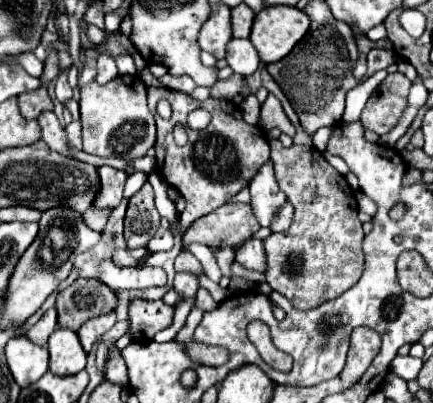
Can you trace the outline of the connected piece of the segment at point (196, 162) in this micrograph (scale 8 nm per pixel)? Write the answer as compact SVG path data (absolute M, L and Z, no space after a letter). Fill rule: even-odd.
M149 86L147 88L147 102L149 102L149 110L155 114L157 118L157 142L155 142L155 150L157 150L157 170L159 174L167 180L169 186L177 188L179 194L187 200L187 206L185 210L179 214L179 220L177 224L171 226L171 234L173 236L181 236L197 218L213 212L215 208L219 208L223 202L231 200L237 192L241 192L243 188L249 186L251 178L257 174L257 170L265 164L265 160L269 160L269 142L263 134L263 130L259 126L251 126L243 120L241 116L241 110L231 102L231 100L219 100L219 98L207 98L205 102L199 102L195 98L191 98L189 94L181 92L181 90L169 90L169 88L155 88L155 86ZM159 98L167 98L171 102L171 108L173 108L173 116L169 120L163 120L161 116L155 114L155 106L159 102ZM195 108L205 108L211 112L211 122L205 130L191 130L187 126L187 120L185 116L195 110ZM181 122L187 130L187 136L189 136L189 142L185 146L177 146L175 140L173 140L173 126Z

